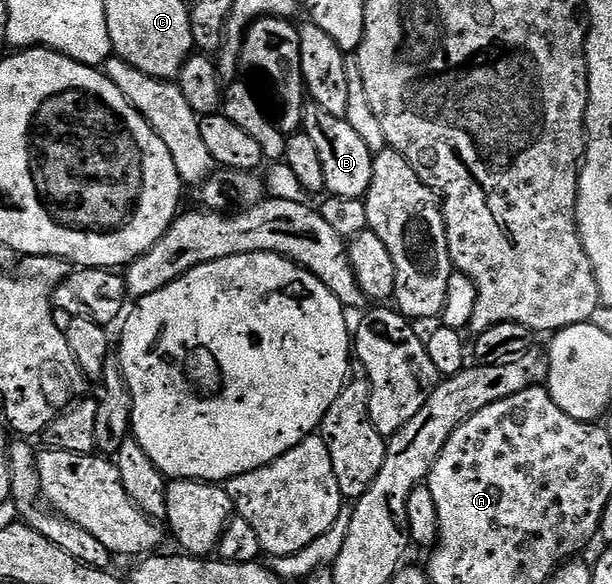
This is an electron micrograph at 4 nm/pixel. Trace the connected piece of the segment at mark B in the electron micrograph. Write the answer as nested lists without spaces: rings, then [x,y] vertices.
[[[306,103],[303,117],[303,130],[315,142],[319,149],[319,158],[323,162],[325,192],[339,198],[363,198],[371,186],[371,170],[375,153],[351,130],[349,121],[343,116],[327,114],[318,104]]]

